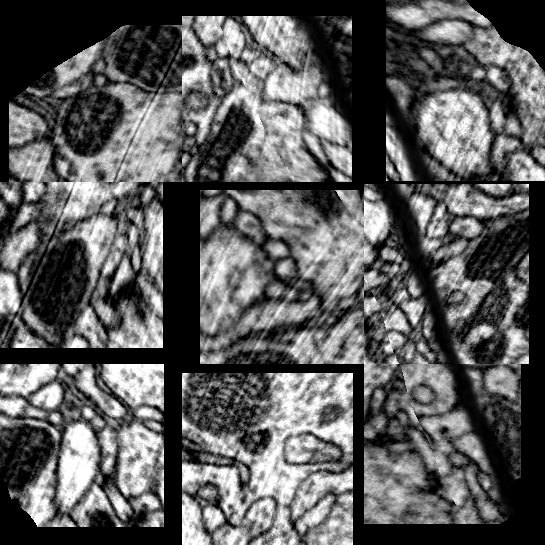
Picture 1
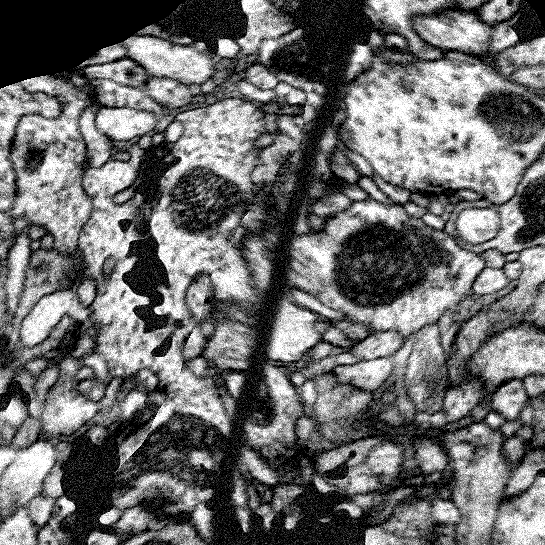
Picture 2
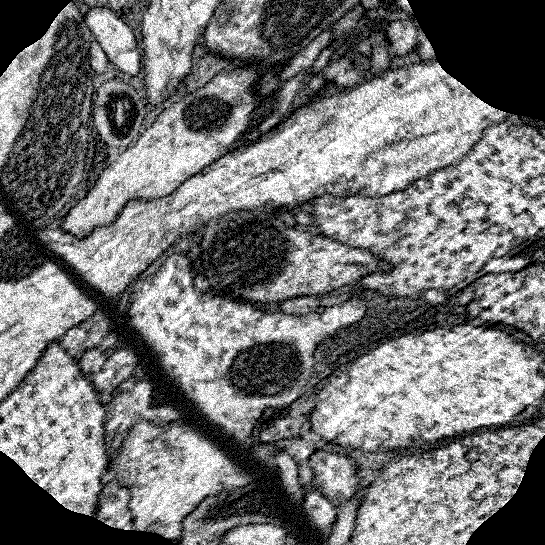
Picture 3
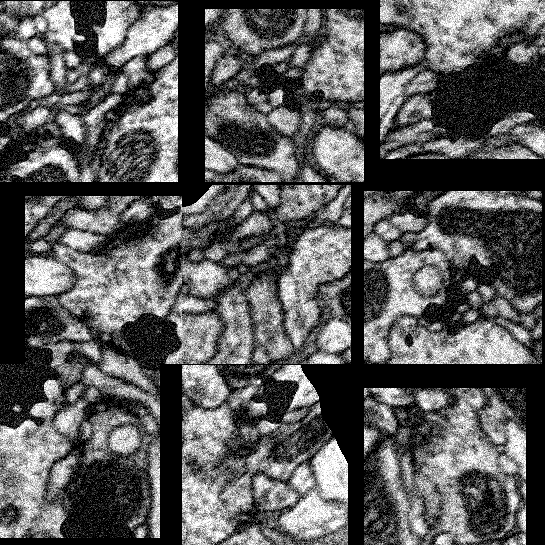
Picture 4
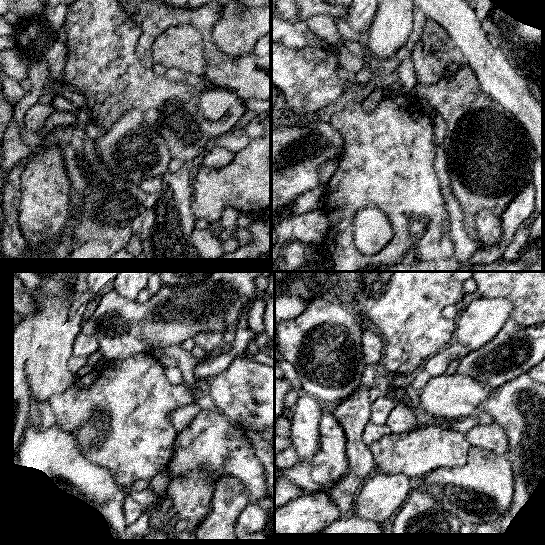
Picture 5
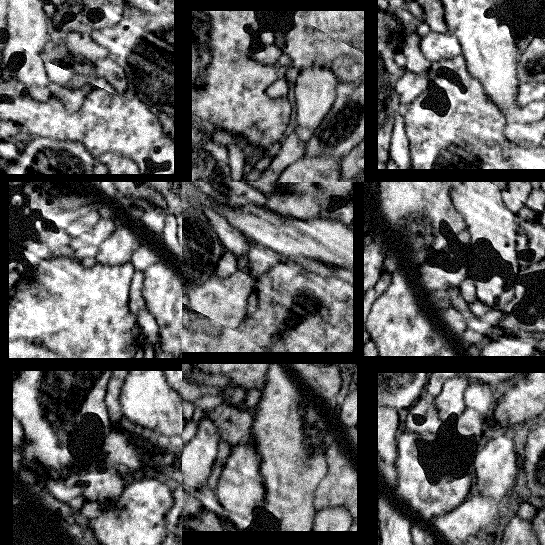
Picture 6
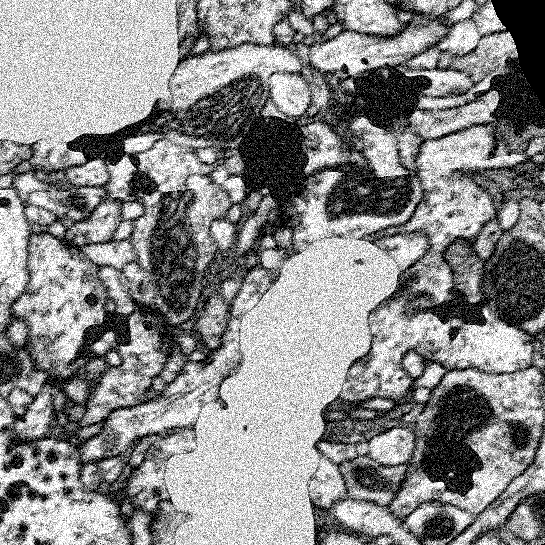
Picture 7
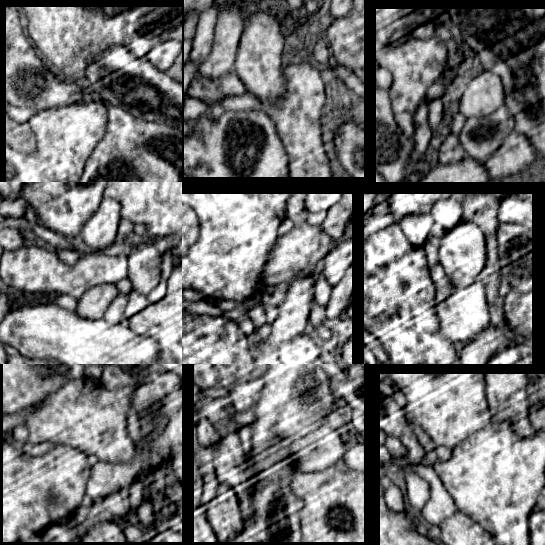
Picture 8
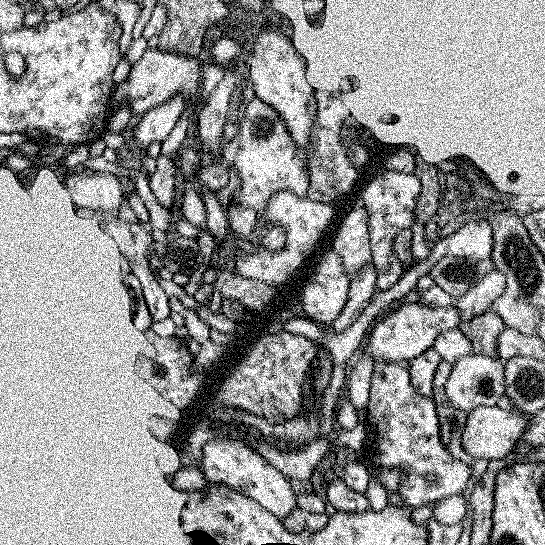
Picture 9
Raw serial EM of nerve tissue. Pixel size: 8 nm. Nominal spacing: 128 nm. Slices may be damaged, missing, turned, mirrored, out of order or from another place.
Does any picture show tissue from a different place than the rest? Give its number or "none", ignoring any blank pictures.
3

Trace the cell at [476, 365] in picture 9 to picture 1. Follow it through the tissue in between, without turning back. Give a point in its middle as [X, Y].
[2, 293]

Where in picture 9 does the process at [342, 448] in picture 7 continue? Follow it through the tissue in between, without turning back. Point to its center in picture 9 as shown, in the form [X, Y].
[435, 298]

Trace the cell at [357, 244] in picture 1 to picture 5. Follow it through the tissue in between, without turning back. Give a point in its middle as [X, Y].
[125, 327]

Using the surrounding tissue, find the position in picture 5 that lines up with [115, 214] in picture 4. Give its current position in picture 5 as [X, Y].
[507, 236]

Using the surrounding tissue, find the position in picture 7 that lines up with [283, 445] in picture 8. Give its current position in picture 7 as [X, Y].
[178, 105]

